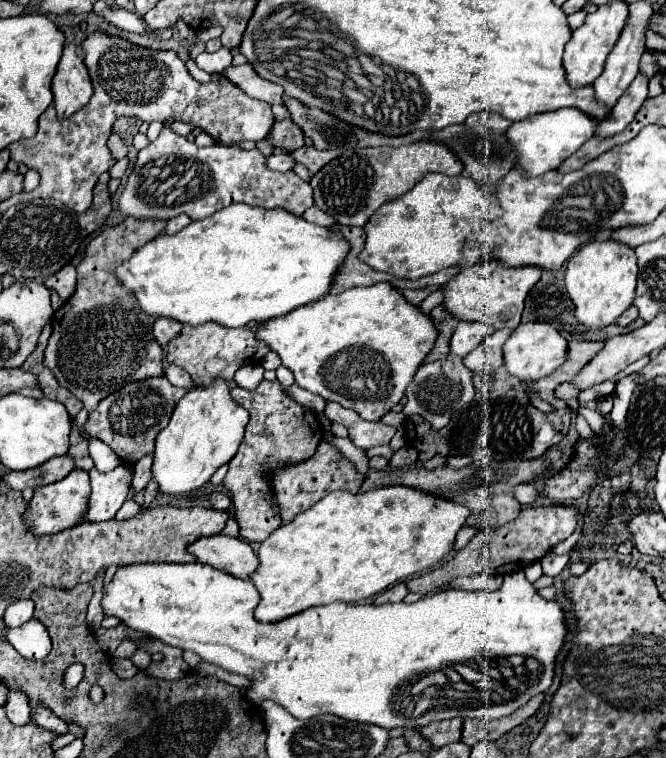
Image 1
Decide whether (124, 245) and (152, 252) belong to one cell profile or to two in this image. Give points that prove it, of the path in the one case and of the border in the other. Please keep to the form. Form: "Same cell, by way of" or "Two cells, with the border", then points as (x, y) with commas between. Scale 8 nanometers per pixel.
Two cells, with the border (113, 271), (117, 265), (129, 260), (129, 257), (132, 257), (132, 254), (138, 248), (141, 248), (144, 244), (147, 244), (150, 240), (164, 232)

